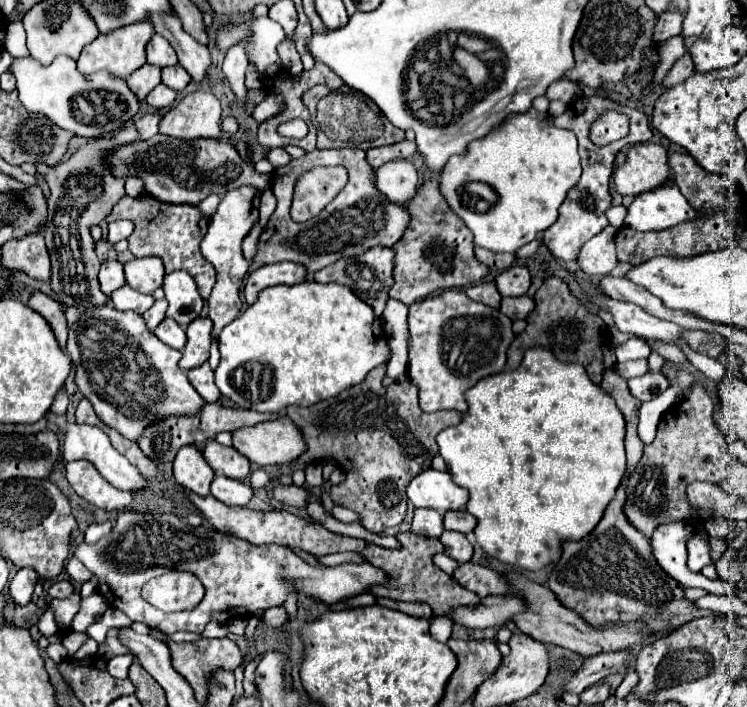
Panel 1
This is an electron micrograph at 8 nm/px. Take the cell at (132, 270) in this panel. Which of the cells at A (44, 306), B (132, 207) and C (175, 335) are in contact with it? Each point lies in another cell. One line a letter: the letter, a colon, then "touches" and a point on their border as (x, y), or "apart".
A: apart
B: touches (157, 257)
C: apart

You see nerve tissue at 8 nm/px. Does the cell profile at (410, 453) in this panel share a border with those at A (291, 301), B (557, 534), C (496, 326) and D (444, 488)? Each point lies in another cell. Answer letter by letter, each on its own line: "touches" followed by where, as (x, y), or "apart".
A: touches (336, 395)
B: touches (443, 429)
C: touches (432, 411)
D: touches (412, 479)

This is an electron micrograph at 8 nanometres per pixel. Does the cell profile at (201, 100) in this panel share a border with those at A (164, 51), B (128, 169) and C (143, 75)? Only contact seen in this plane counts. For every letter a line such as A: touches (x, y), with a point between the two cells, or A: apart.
A: apart
B: touches (190, 139)
C: apart

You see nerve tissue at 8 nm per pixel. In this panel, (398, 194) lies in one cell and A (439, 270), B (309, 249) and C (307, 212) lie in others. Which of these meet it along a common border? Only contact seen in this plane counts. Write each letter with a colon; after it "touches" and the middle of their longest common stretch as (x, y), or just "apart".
A: touches (413, 194)
B: touches (382, 193)
C: apart

